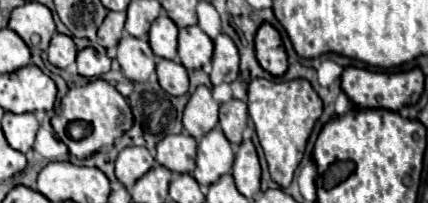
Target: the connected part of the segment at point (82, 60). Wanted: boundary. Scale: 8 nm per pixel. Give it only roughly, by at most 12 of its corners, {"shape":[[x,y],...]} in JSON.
{"shape":[[94,47],[78,51],[76,71],[82,77],[100,77],[110,71],[106,53]]}

